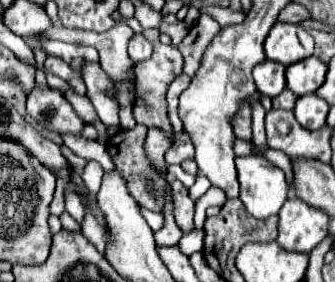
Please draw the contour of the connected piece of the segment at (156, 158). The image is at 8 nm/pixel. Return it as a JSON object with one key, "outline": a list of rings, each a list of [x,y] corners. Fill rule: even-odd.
{"outline":[[[150,128],[148,136],[146,136],[146,154],[150,158],[150,162],[162,172],[162,176],[166,176],[166,162],[164,162],[164,152],[172,146],[172,140],[160,132]]]}

